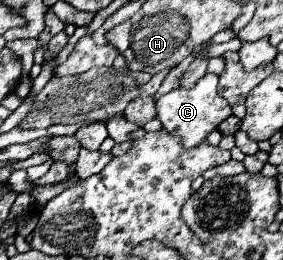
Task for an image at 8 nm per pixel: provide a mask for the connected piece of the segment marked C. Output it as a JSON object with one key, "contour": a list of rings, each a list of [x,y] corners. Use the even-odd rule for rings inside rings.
{"contour":[[[206,74],[192,90],[172,90],[164,96],[158,98],[156,108],[158,108],[158,120],[162,122],[162,126],[170,132],[170,134],[178,134],[182,138],[184,146],[198,146],[202,140],[206,140],[206,136],[218,128],[220,122],[224,122],[232,110],[230,104],[226,102],[226,98],[222,98],[218,94],[218,76],[216,74]]]}

